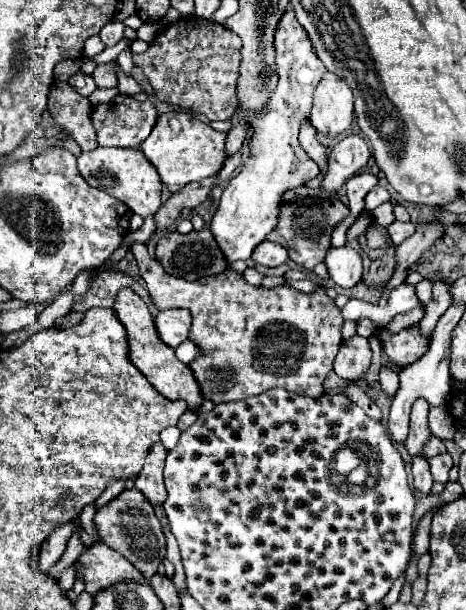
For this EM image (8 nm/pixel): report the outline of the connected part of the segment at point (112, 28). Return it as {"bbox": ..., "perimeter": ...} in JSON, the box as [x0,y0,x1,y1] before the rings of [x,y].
{"bbox":[99,19,125,47],"perimeter":[[[117,19],[111,21],[111,23],[107,23],[107,25],[101,29],[101,33],[99,33],[103,45],[105,45],[105,47],[115,45],[115,43],[123,37],[123,29],[125,29],[125,25],[123,25],[121,21],[117,21]]]}

